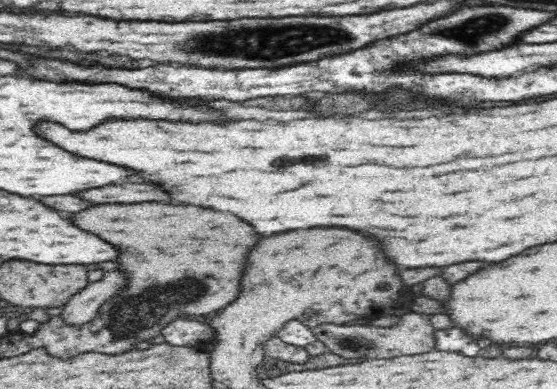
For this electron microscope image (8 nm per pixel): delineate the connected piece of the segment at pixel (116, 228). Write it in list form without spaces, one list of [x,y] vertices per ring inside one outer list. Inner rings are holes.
[[[161,202],[101,204],[95,208],[87,208],[85,212],[77,212],[75,224],[81,230],[93,232],[109,244],[115,244],[121,250],[119,270],[129,276],[129,288],[125,288],[115,300],[109,300],[105,306],[101,306],[97,318],[85,324],[69,324],[61,315],[50,316],[49,320],[38,322],[35,332],[27,334],[27,350],[43,346],[51,356],[57,358],[71,358],[83,352],[127,352],[135,348],[133,344],[157,336],[159,330],[177,316],[201,316],[227,306],[239,296],[247,254],[259,240],[259,234],[253,230],[253,226],[237,220],[237,216],[233,216],[231,212],[217,212],[197,206],[173,206]]]

